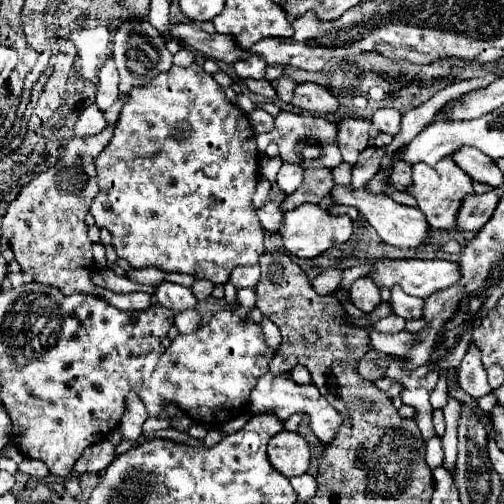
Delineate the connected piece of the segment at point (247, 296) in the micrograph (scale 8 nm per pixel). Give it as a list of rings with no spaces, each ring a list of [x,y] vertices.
[[[255,286],[237,290],[237,302],[239,302],[239,306],[235,306],[235,308],[233,308],[233,312],[235,312],[235,314],[239,314],[239,316],[247,316],[247,314],[249,314],[249,310],[255,306],[255,300],[257,300]]]

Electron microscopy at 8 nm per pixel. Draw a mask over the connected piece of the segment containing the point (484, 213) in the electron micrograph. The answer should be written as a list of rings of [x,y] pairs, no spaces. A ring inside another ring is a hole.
[[[487,192],[487,194],[479,194],[479,196],[469,194],[469,198],[461,202],[455,228],[479,232],[493,216],[493,212],[497,208],[497,200],[499,198],[495,192]]]

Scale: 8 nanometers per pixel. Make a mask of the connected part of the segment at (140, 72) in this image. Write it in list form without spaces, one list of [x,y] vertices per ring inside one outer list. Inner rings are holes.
[[[131,18],[131,20],[123,20],[119,24],[119,28],[115,30],[115,38],[113,38],[113,60],[117,64],[121,82],[119,82],[119,90],[125,94],[129,92],[133,86],[143,86],[147,82],[151,82],[151,78],[155,78],[157,74],[165,72],[171,68],[171,52],[165,48],[165,40],[159,34],[159,30],[155,26],[151,26],[149,20],[139,20],[139,18]]]

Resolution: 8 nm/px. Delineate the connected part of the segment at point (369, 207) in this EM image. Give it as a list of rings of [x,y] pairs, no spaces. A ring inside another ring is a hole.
[[[333,186],[331,200],[335,204],[345,204],[345,206],[357,208],[365,216],[365,220],[377,230],[377,234],[381,236],[381,240],[387,242],[387,244],[393,244],[393,246],[399,246],[399,248],[415,248],[421,242],[425,242],[425,238],[427,238],[429,224],[423,218],[423,212],[417,210],[417,208],[411,208],[411,206],[397,204],[387,194],[373,194],[367,188],[355,190],[351,186]]]

